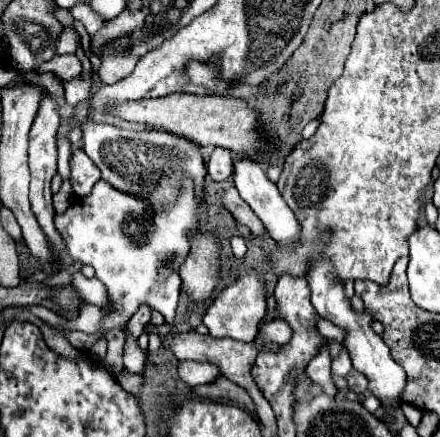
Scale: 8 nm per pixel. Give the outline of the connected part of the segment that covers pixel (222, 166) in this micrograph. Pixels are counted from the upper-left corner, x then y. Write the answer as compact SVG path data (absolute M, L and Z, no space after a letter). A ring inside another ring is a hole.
M214 148L208 160L208 176L214 182L224 182L234 172L234 160L232 152L226 148Z

